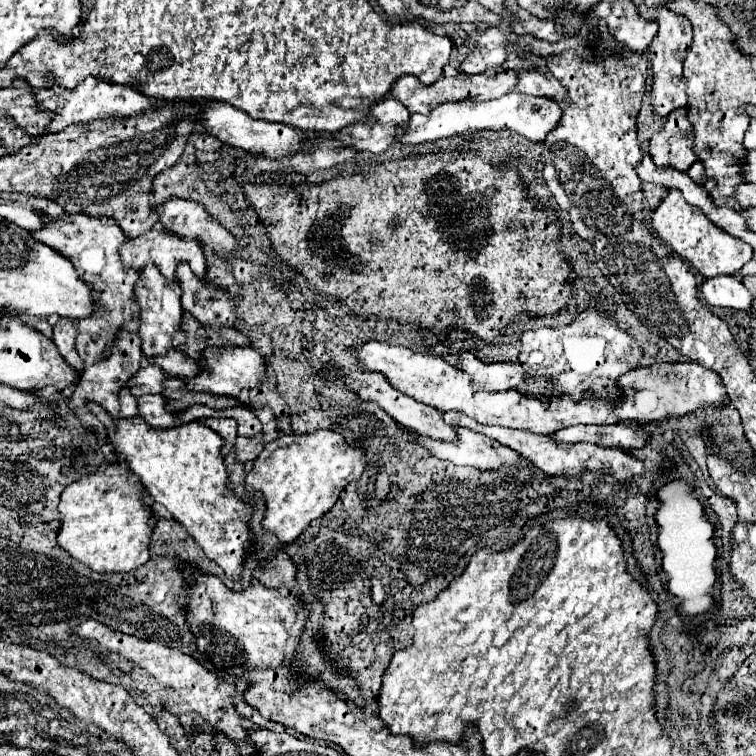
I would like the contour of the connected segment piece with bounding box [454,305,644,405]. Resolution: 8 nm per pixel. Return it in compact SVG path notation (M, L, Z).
M592 305L582 311L570 325L558 329L538 329L524 331L522 351L518 361L512 363L482 363L468 351L458 353L456 369L470 373L472 389L490 389L490 391L506 391L518 389L518 393L526 393L526 397L542 397L550 399L556 395L574 397L580 401L586 393L594 393L594 397L602 397L602 401L618 401L622 397L622 389L618 389L618 377L636 369L644 351L638 341L616 323L610 311L602 311L600 305Z

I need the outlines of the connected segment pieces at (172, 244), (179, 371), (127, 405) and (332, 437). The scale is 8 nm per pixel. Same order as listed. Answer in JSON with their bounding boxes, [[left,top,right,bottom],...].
[[120,229,208,285],[148,349,198,377],[120,387,138,417],[246,429,366,545]]

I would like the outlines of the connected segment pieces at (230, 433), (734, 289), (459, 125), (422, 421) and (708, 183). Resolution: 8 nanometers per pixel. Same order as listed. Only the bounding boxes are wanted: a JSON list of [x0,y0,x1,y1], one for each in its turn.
[[204,417,236,455],[702,275,754,311],[398,93,562,143],[346,371,458,441],[688,161,714,193]]

